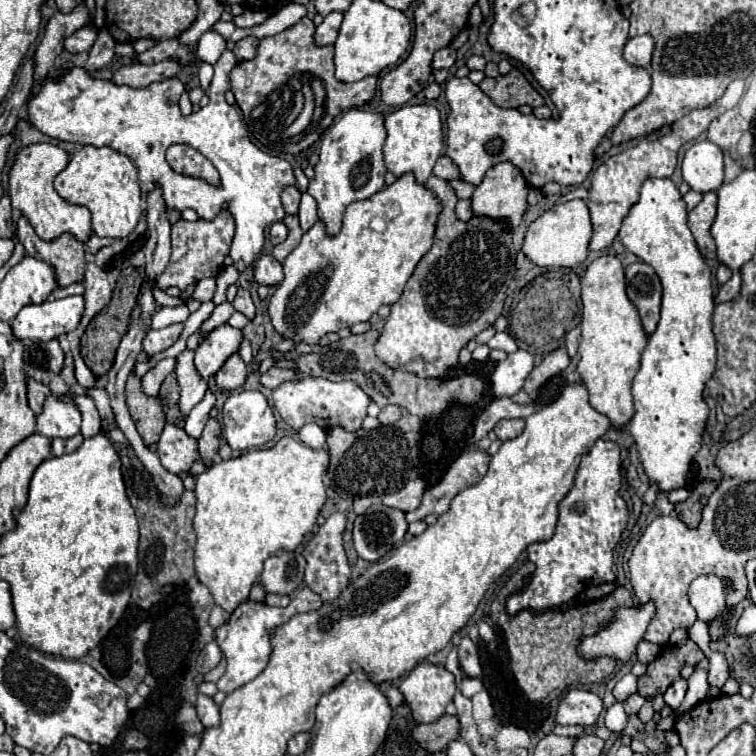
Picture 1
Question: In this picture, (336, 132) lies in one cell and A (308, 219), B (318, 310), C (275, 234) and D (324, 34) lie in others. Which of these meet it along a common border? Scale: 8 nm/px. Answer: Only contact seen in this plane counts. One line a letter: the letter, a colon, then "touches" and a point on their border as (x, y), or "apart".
A: touches (316, 203)
B: touches (344, 213)
C: apart
D: apart

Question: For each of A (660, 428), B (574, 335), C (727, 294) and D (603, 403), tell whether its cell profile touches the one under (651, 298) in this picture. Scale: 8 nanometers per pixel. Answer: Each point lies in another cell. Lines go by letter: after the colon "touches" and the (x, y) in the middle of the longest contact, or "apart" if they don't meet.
A: touches (661, 291)
B: apart
C: apart
D: touches (632, 302)

